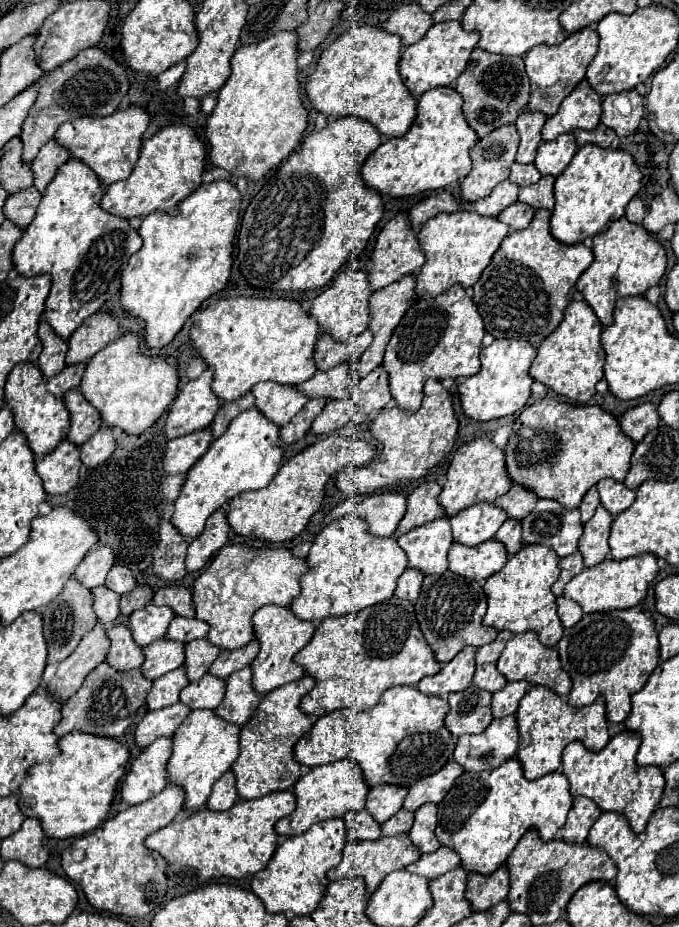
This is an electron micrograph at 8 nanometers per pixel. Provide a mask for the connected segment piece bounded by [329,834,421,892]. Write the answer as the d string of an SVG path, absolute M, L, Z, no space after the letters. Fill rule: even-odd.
M401 834L401 836L381 836L379 840L361 840L361 842L347 841L339 866L335 866L333 870L329 870L329 880L361 876L367 882L367 890L369 892L375 892L377 886L381 884L381 880L389 872L407 868L409 864L413 864L419 858L421 858L421 852L411 844L409 834Z

